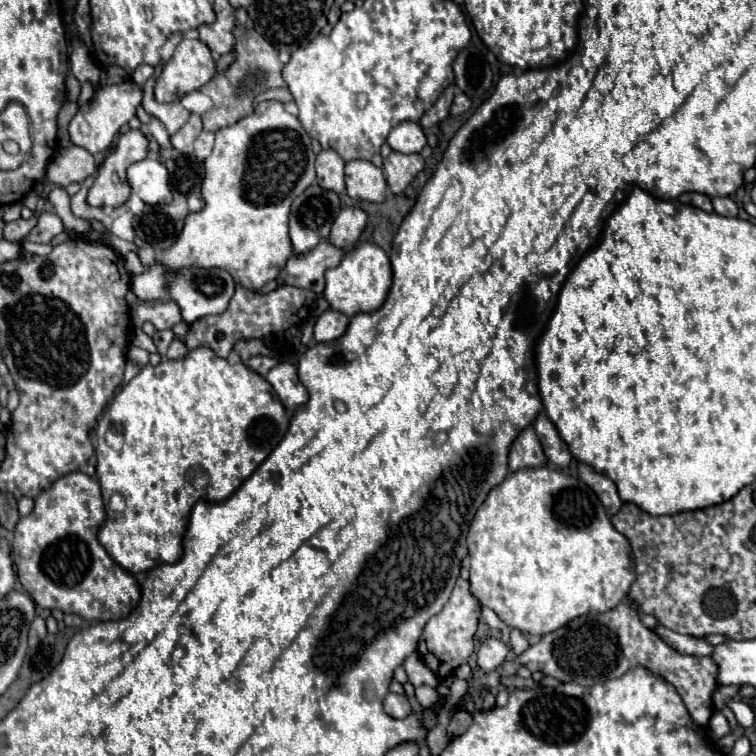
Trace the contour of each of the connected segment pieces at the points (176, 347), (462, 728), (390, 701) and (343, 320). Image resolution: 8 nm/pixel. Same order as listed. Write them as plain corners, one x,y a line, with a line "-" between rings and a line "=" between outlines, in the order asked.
173,339
171,345
169,345
169,351
165,353
165,357
167,359
183,359
183,357
187,357
187,353
189,353
187,345
183,341
179,341
179,339
=
467,711
456,712
447,727
447,735
450,738
462,735
468,729
469,725
471,725
472,721
472,715
467,713
=
387,693
385,701
385,711
391,715
391,717
397,717
397,719
403,719
411,713
411,705
407,701
405,695
399,695
399,693
=
327,309
315,323
315,341
335,341
349,325
349,317
335,309

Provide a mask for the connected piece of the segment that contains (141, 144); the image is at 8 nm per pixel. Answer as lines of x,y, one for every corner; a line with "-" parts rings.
127,131
119,137
117,145
109,149
99,167
93,187
89,189
87,203
91,207
121,207
131,193
125,179
129,165
147,157
147,139
141,131

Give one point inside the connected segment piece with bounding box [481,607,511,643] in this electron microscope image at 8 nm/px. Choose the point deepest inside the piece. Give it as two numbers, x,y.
488,616

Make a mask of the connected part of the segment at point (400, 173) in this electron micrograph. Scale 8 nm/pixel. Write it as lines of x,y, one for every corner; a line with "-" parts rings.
391,151
391,155
383,161
383,171
387,177
387,185
391,193
401,193
413,179
415,175
423,169
425,161
419,153
413,155
403,155
397,151

